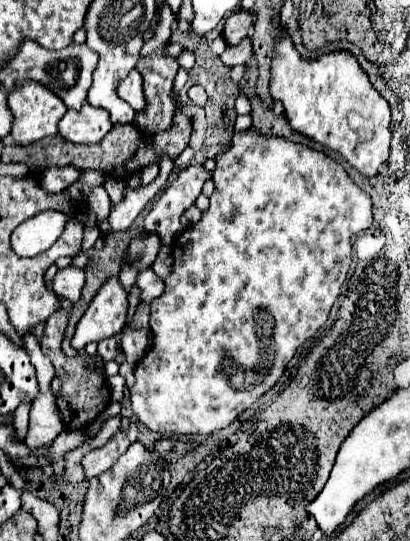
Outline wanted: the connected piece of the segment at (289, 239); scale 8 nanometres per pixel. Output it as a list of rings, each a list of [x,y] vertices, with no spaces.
[[[254,127],[246,131],[234,131],[230,147],[224,153],[216,155],[216,169],[212,173],[214,193],[210,197],[210,207],[202,213],[202,219],[194,229],[186,229],[176,237],[174,247],[174,265],[166,279],[166,289],[160,297],[150,303],[150,331],[152,343],[148,353],[136,365],[136,383],[130,389],[132,411],[136,417],[152,431],[158,433],[180,433],[180,435],[210,435],[228,427],[242,411],[246,411],[260,395],[264,395],[284,373],[294,351],[312,337],[328,319],[332,305],[340,295],[340,285],[346,279],[350,267],[352,241],[356,235],[366,231],[372,225],[372,203],[368,193],[358,189],[354,181],[346,175],[342,165],[322,151],[310,149],[302,143],[294,143],[276,135],[262,135]]]

